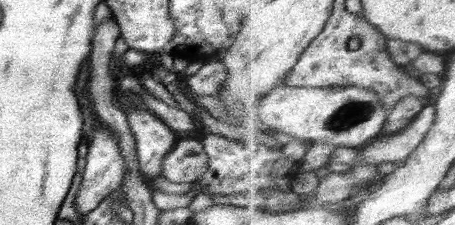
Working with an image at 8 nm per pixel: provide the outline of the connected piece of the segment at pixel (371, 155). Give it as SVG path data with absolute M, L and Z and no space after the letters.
M431 103L405 131L384 139L379 138L373 144L360 149L359 163L361 165L404 163L427 139L430 129L434 126L436 113L437 108Z

